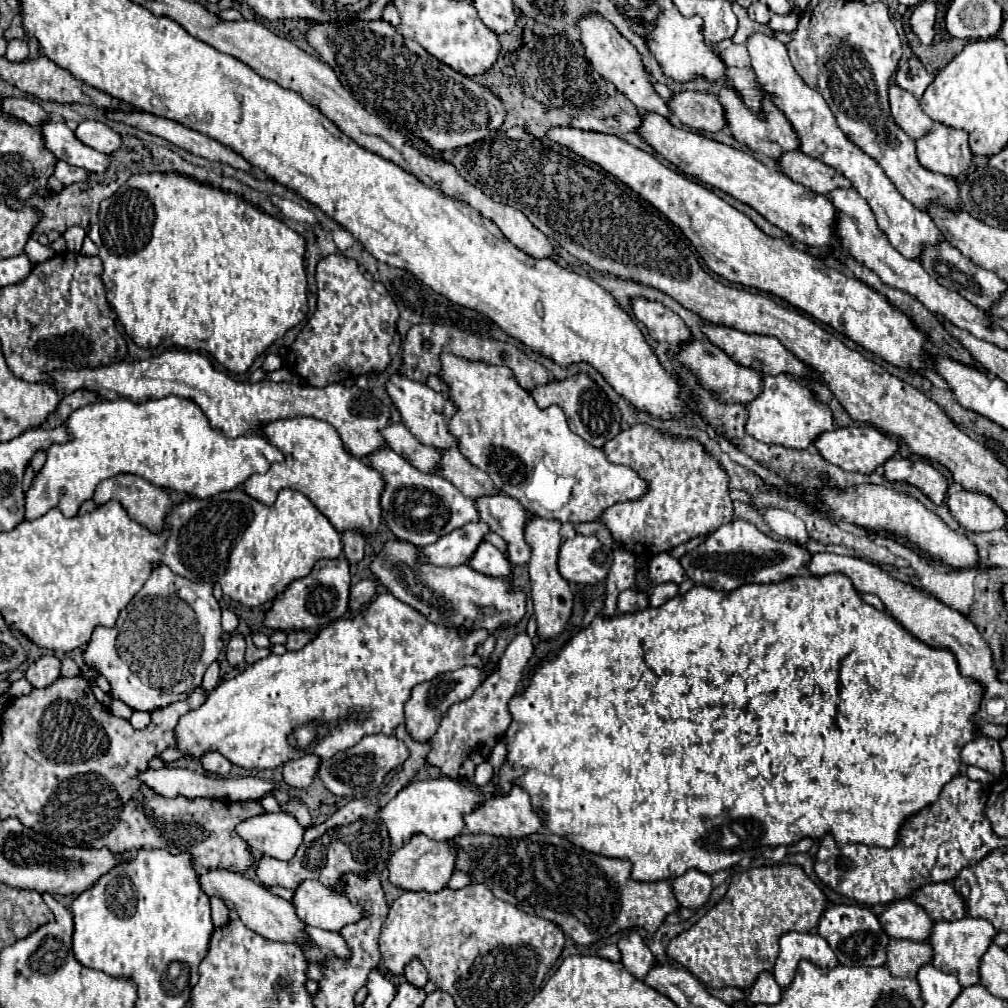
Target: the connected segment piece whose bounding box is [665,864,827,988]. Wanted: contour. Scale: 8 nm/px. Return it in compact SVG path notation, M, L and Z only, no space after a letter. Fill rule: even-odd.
M801 866L751 868L735 874L727 894L697 924L675 936L665 952L709 988L749 988L759 972L773 968L779 954L779 936L793 930L813 932L825 908L827 900L821 888Z

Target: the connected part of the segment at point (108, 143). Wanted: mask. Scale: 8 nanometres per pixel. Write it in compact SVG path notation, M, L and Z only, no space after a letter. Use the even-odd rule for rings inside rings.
M83 120L77 126L75 136L83 144L87 144L99 152L105 152L105 154L113 154L121 146L121 136L117 132L113 132L107 124L97 122L97 120Z

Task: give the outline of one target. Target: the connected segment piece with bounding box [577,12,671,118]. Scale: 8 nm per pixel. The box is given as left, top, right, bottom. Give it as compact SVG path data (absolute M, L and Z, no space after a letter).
M589 12L585 16L581 16L577 20L577 26L581 30L581 46L585 50L585 56L589 58L589 62L593 64L593 68L609 82L615 84L615 88L619 92L623 92L639 110L647 110L647 112L657 112L665 118L671 116L667 102L663 98L659 98L659 94L655 94L653 84L647 78L647 70L639 58L639 52L635 50L635 46L631 42L627 42L619 30L605 20L601 14L597 12Z

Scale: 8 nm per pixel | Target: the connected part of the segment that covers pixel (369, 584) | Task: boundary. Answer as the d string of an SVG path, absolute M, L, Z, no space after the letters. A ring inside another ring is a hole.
M361 580L355 586L351 586L351 598L349 598L349 610L359 612L361 606L369 604L371 598L375 596L377 582L375 580Z

